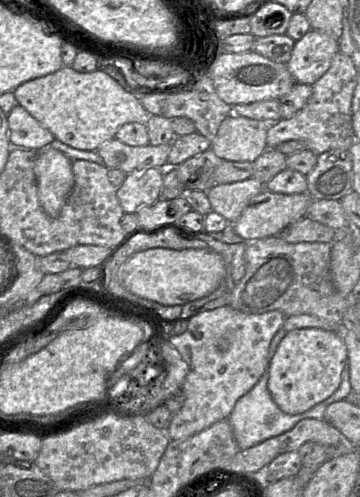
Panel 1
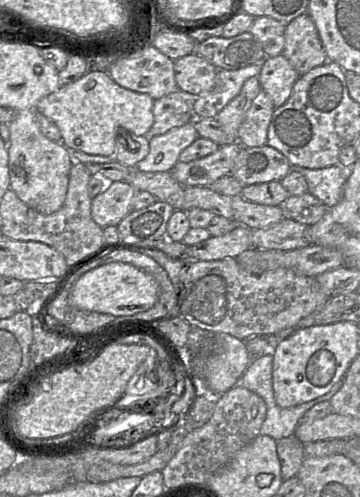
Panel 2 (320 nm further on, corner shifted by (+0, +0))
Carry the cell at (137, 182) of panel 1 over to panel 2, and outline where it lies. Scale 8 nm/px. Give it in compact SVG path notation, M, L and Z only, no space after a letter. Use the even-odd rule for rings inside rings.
M108 181L105 192L92 198L91 216L102 228L117 226L132 210L137 191L127 181Z

